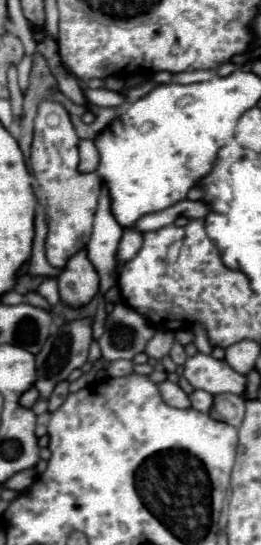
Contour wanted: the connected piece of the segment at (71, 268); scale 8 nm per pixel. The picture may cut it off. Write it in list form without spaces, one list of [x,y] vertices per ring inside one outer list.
[[[86,251],[76,253],[66,263],[66,269],[58,277],[58,289],[62,303],[68,307],[88,305],[98,293],[98,275],[86,257]]]

